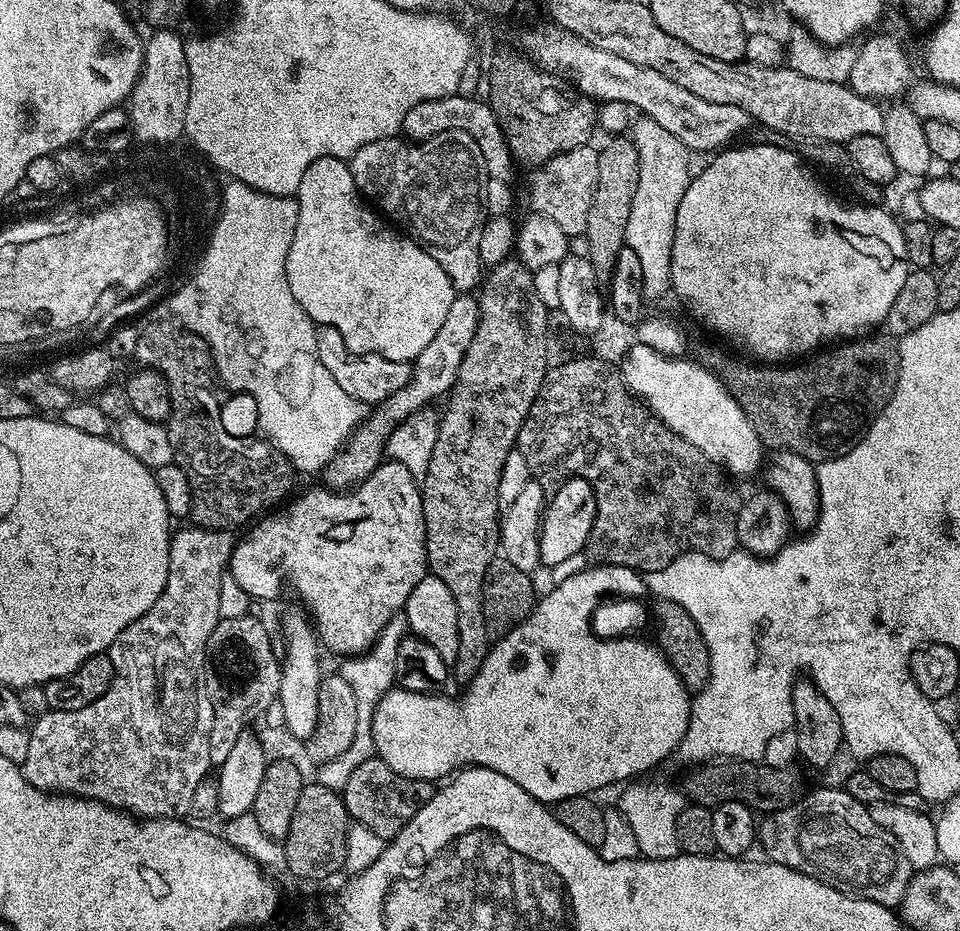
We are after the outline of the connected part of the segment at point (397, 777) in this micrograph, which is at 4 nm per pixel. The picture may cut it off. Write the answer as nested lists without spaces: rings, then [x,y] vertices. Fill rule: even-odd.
[[[373,758],[362,762],[362,766],[357,766],[354,774],[346,778],[342,795],[349,817],[359,827],[374,830],[378,838],[387,842],[395,840],[396,835],[418,814],[418,810],[422,810],[422,806],[430,802],[433,791],[433,781],[415,780],[402,774],[394,774],[394,770],[390,770],[390,766],[386,766],[384,760]]]

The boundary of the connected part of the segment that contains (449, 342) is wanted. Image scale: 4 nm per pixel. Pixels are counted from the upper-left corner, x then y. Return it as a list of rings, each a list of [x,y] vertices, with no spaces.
[[[470,294],[457,295],[450,304],[450,311],[434,341],[426,346],[425,350],[416,356],[412,376],[407,386],[396,391],[390,398],[384,400],[376,412],[367,417],[364,423],[352,433],[345,447],[337,452],[335,458],[322,469],[323,483],[332,490],[351,490],[363,482],[385,459],[384,443],[388,440],[388,425],[405,423],[414,413],[425,409],[428,402],[447,395],[456,384],[458,368],[466,350],[470,348],[474,334],[477,332],[478,318],[480,317],[479,301]]]

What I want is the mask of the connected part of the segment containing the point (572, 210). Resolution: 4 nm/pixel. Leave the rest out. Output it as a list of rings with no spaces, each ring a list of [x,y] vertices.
[[[585,146],[558,154],[535,169],[531,173],[532,181],[528,184],[528,204],[533,208],[533,213],[536,216],[551,218],[557,226],[562,226],[562,230],[570,238],[583,237],[586,230],[586,217],[590,215],[590,202],[594,198],[594,190],[598,182],[599,157],[599,151],[595,147],[592,149],[592,146]]]

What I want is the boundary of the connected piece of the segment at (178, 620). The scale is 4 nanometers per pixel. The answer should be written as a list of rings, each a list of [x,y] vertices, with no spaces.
[[[191,527],[184,528],[177,536],[175,533],[171,537],[168,546],[166,586],[162,590],[162,594],[158,594],[158,602],[154,602],[154,606],[150,606],[150,610],[146,610],[146,614],[142,614],[142,618],[130,622],[130,626],[126,626],[126,630],[122,630],[122,634],[118,634],[118,638],[114,638],[114,642],[108,647],[106,655],[110,658],[116,675],[112,680],[110,690],[106,690],[106,694],[102,694],[102,698],[98,698],[98,702],[94,702],[90,706],[82,706],[82,710],[62,710],[61,712],[44,710],[39,713],[41,716],[37,720],[35,717],[31,721],[29,750],[22,765],[24,781],[30,786],[49,794],[71,794],[86,800],[97,800],[99,804],[107,804],[109,808],[115,808],[125,814],[131,814],[145,820],[174,820],[187,817],[192,812],[194,790],[198,790],[198,786],[209,775],[208,771],[213,767],[210,762],[212,711],[210,710],[208,691],[204,688],[204,669],[206,667],[204,651],[210,634],[214,634],[214,626],[221,619],[219,588],[232,558],[234,539],[232,540],[233,533],[228,530]]]

